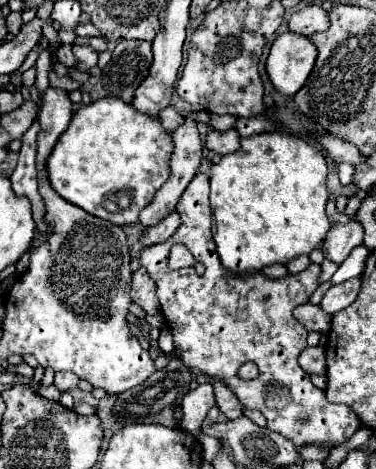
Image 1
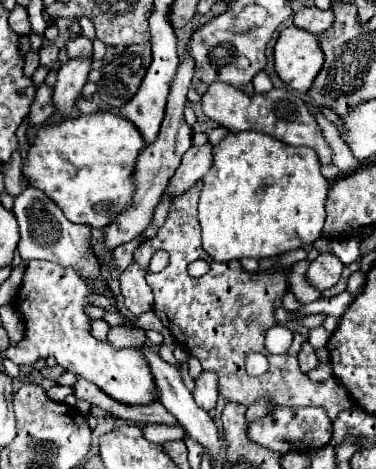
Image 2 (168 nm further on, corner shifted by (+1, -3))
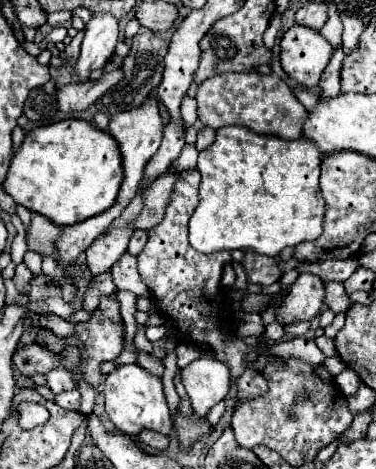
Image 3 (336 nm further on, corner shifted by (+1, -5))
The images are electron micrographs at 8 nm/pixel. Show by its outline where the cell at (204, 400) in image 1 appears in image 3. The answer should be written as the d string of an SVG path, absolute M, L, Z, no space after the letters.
M206 351L200 359L180 369L182 383L192 401L192 411L198 421L206 419L210 409L220 403L230 389L230 371L218 359L210 359Z

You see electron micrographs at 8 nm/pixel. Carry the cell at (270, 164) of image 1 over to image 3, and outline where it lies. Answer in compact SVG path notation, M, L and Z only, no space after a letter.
M222 127L222 131L216 131L216 141L200 151L198 171L202 175L200 203L190 217L190 245L196 251L218 253L240 249L274 257L284 247L314 241L322 235L324 199L318 185L320 153L310 139L284 141L272 135L254 135L246 127Z

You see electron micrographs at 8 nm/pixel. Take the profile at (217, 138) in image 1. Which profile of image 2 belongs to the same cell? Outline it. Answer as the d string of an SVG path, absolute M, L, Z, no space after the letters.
M200 145L200 147L190 147L184 157L180 167L176 169L176 173L172 175L168 189L164 191L164 197L178 197L182 193L186 193L186 189L190 189L212 165L212 145Z

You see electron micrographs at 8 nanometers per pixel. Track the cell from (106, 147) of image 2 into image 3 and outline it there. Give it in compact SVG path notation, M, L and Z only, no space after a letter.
M64 119L52 125L36 127L24 137L20 151L12 157L4 189L16 203L28 207L34 213L46 215L58 225L76 225L108 211L116 203L122 179L122 153L118 141L108 131L102 131L88 121Z

